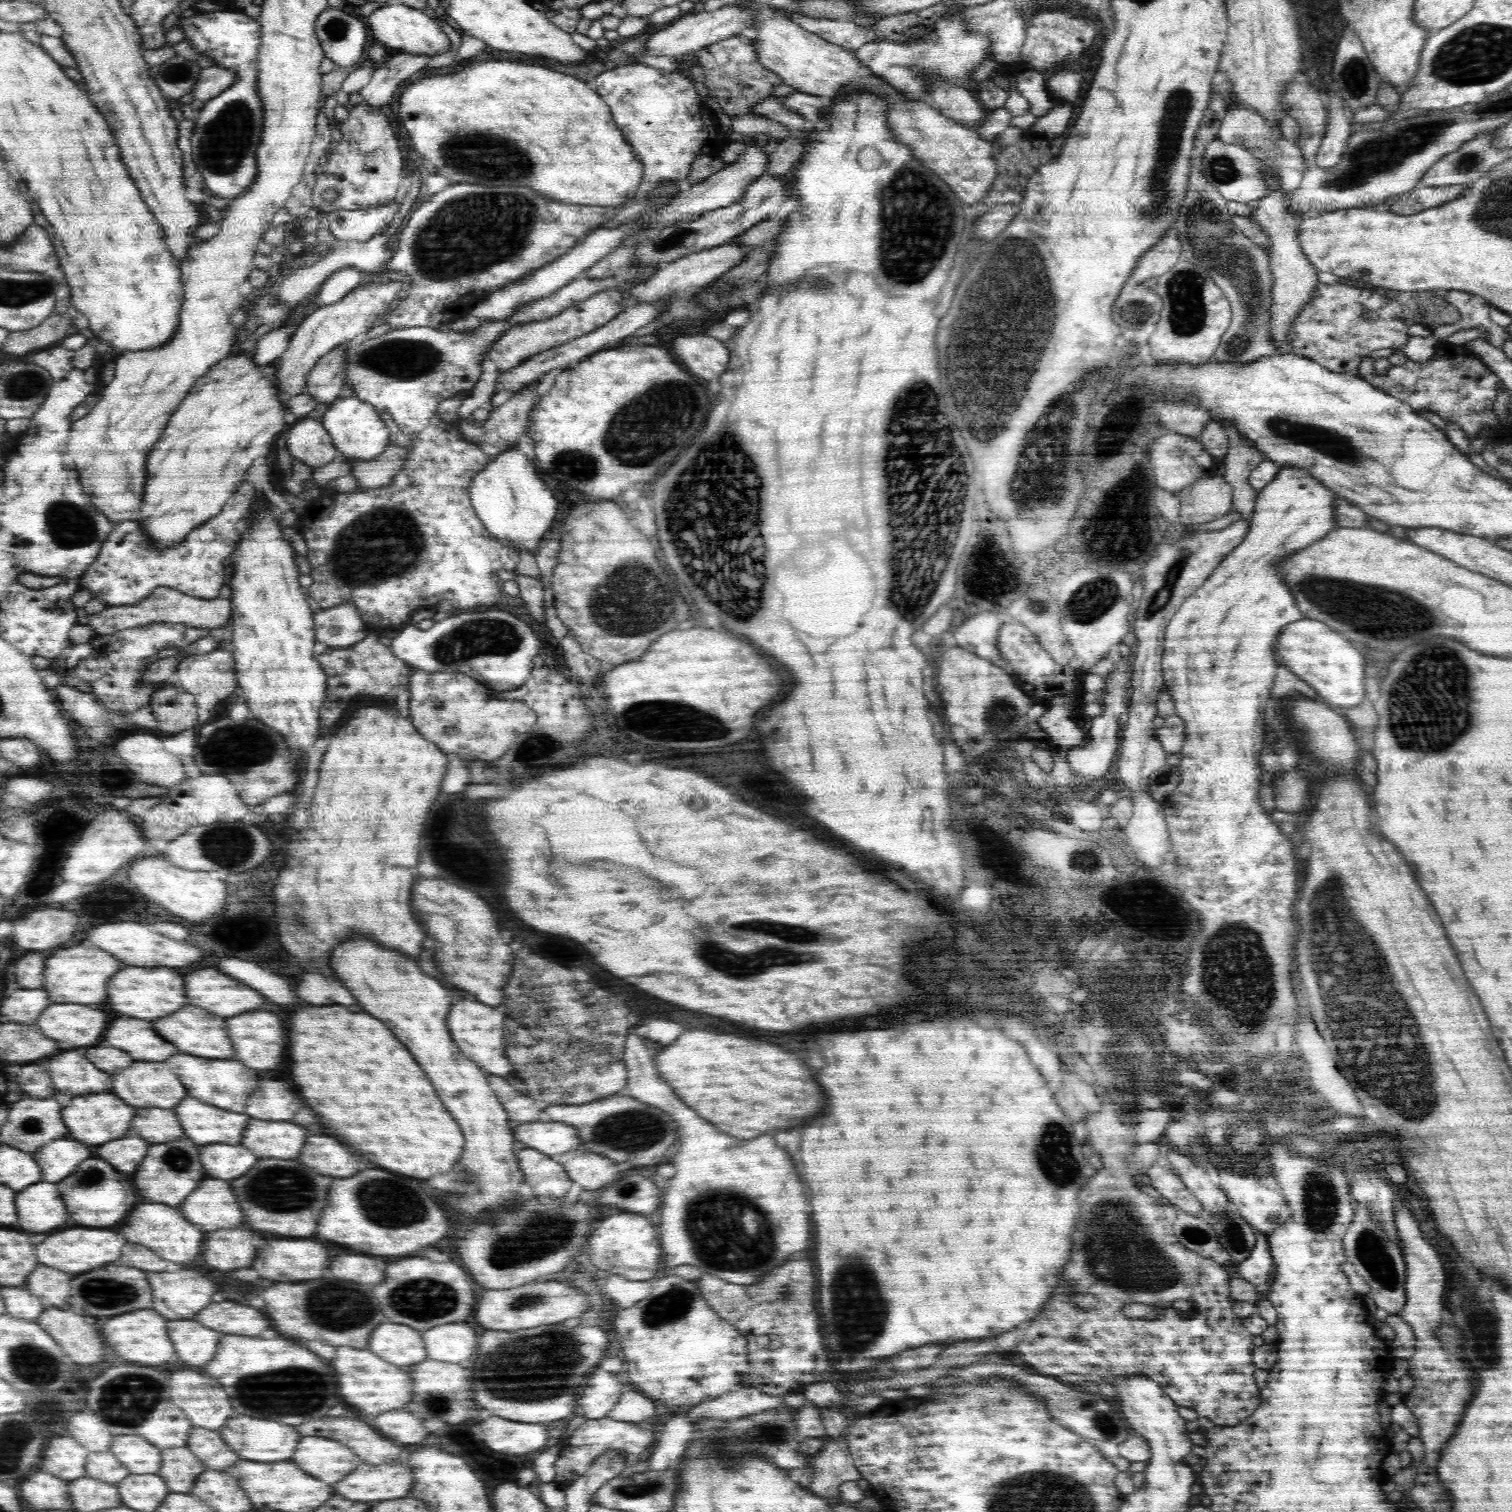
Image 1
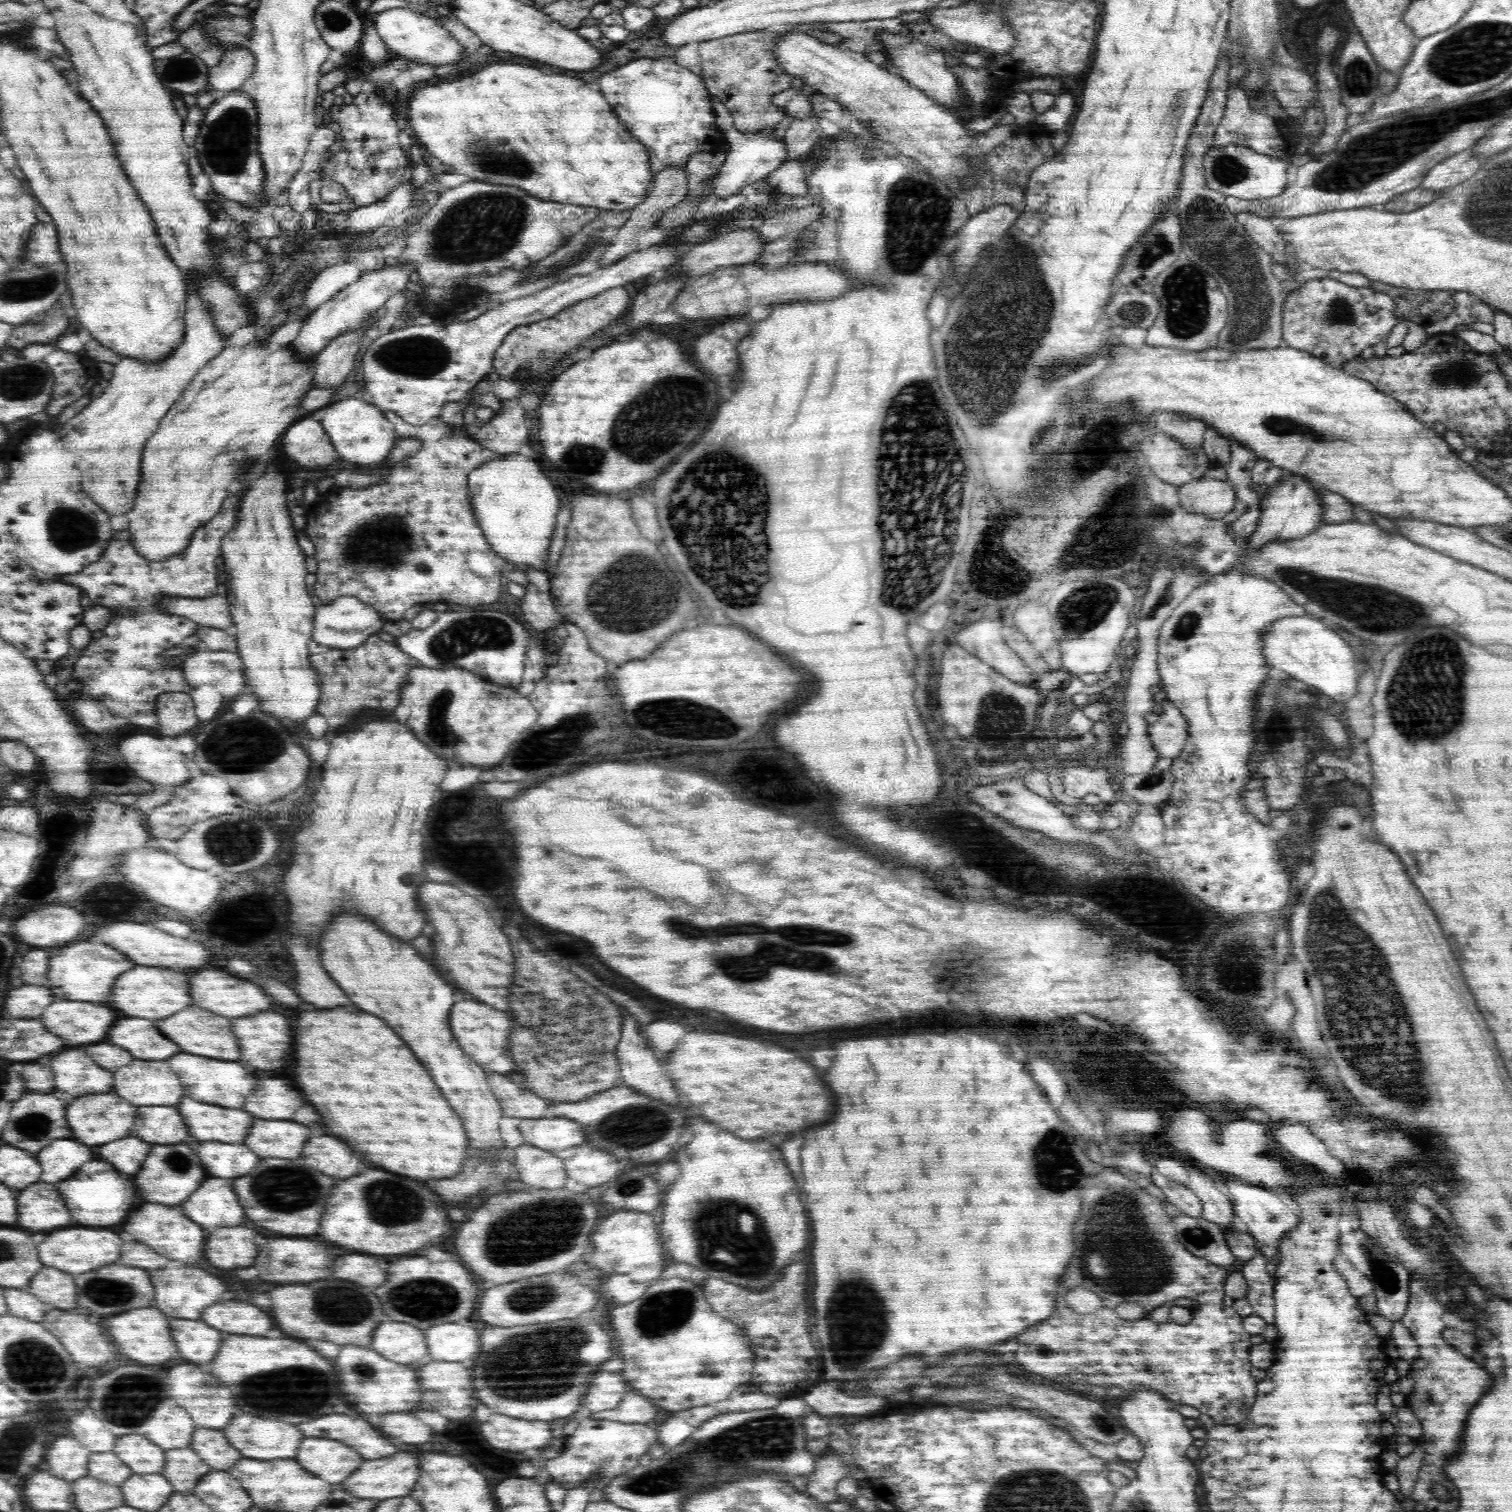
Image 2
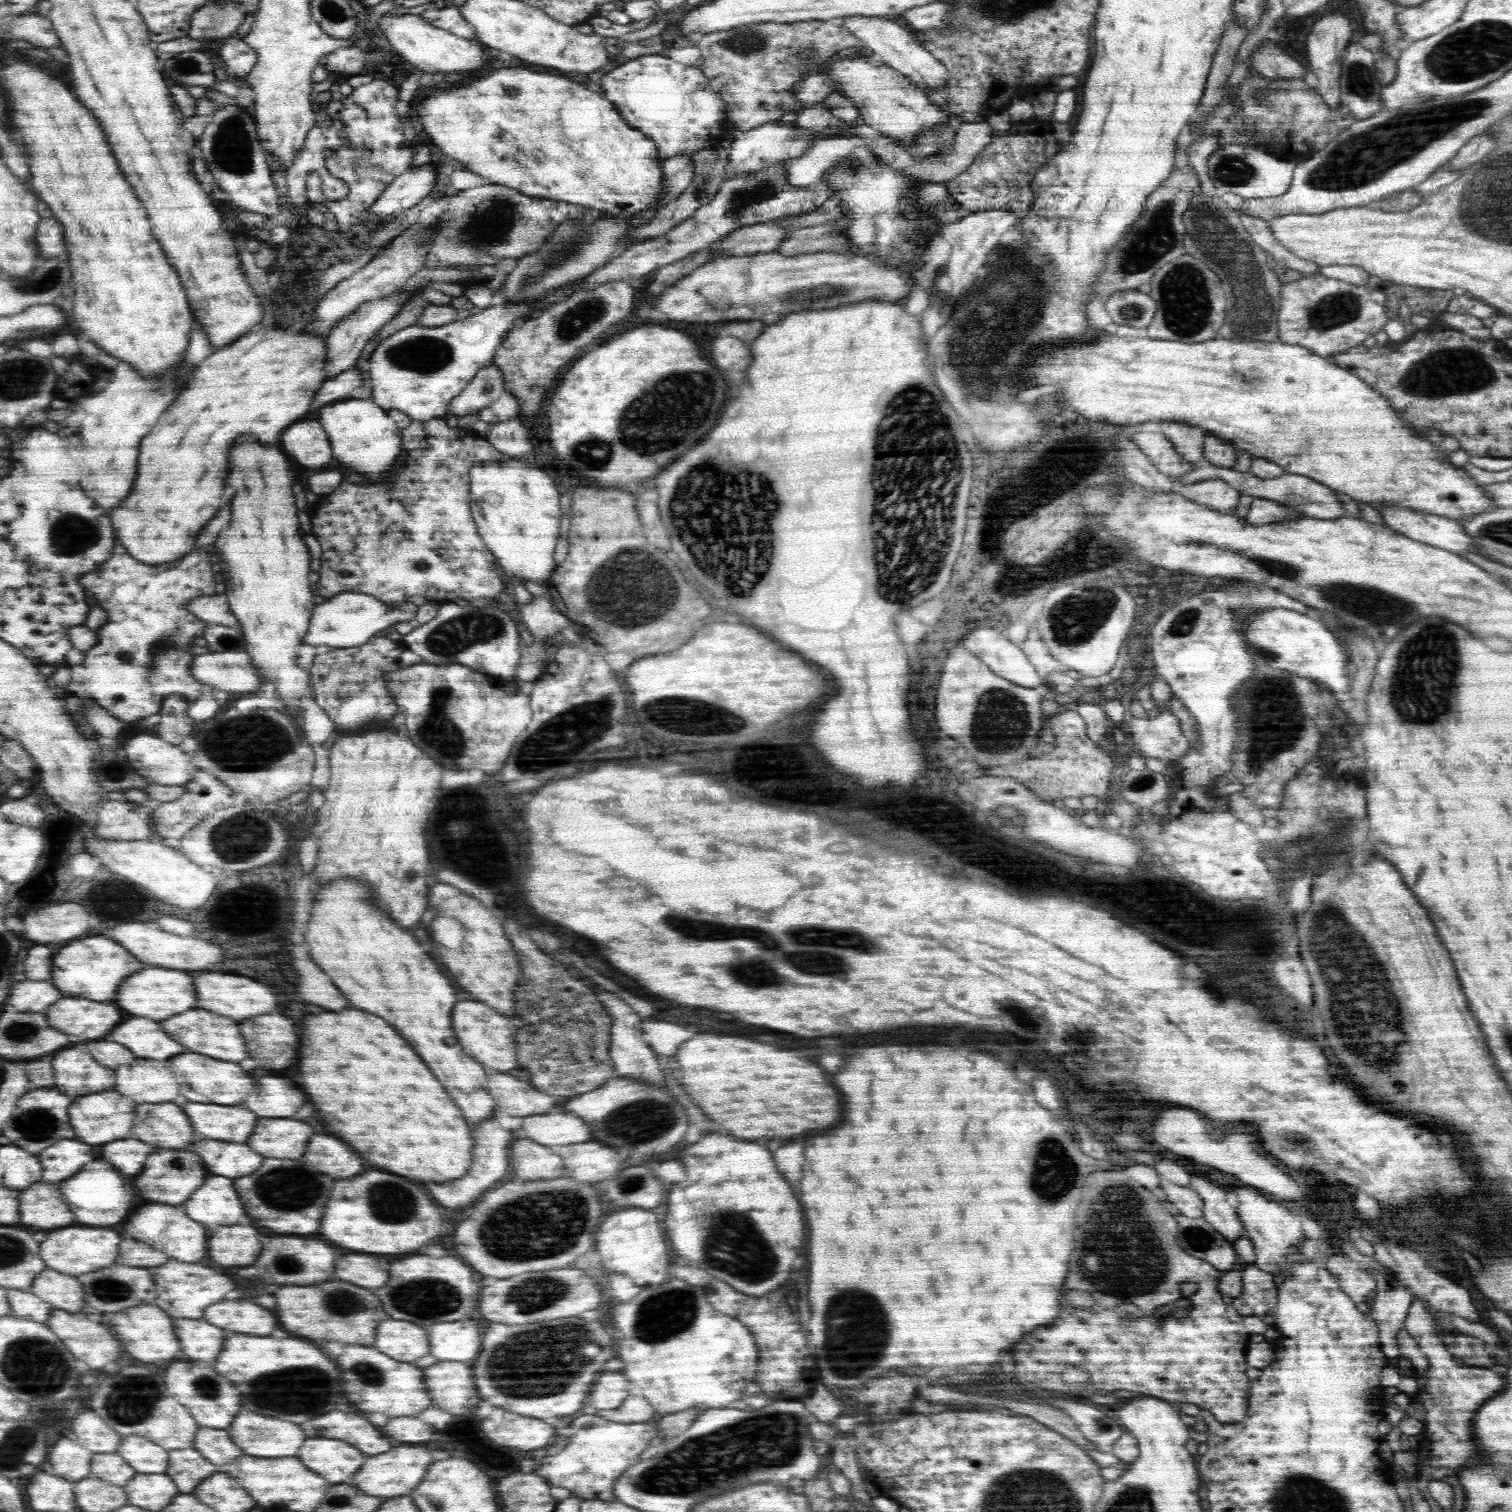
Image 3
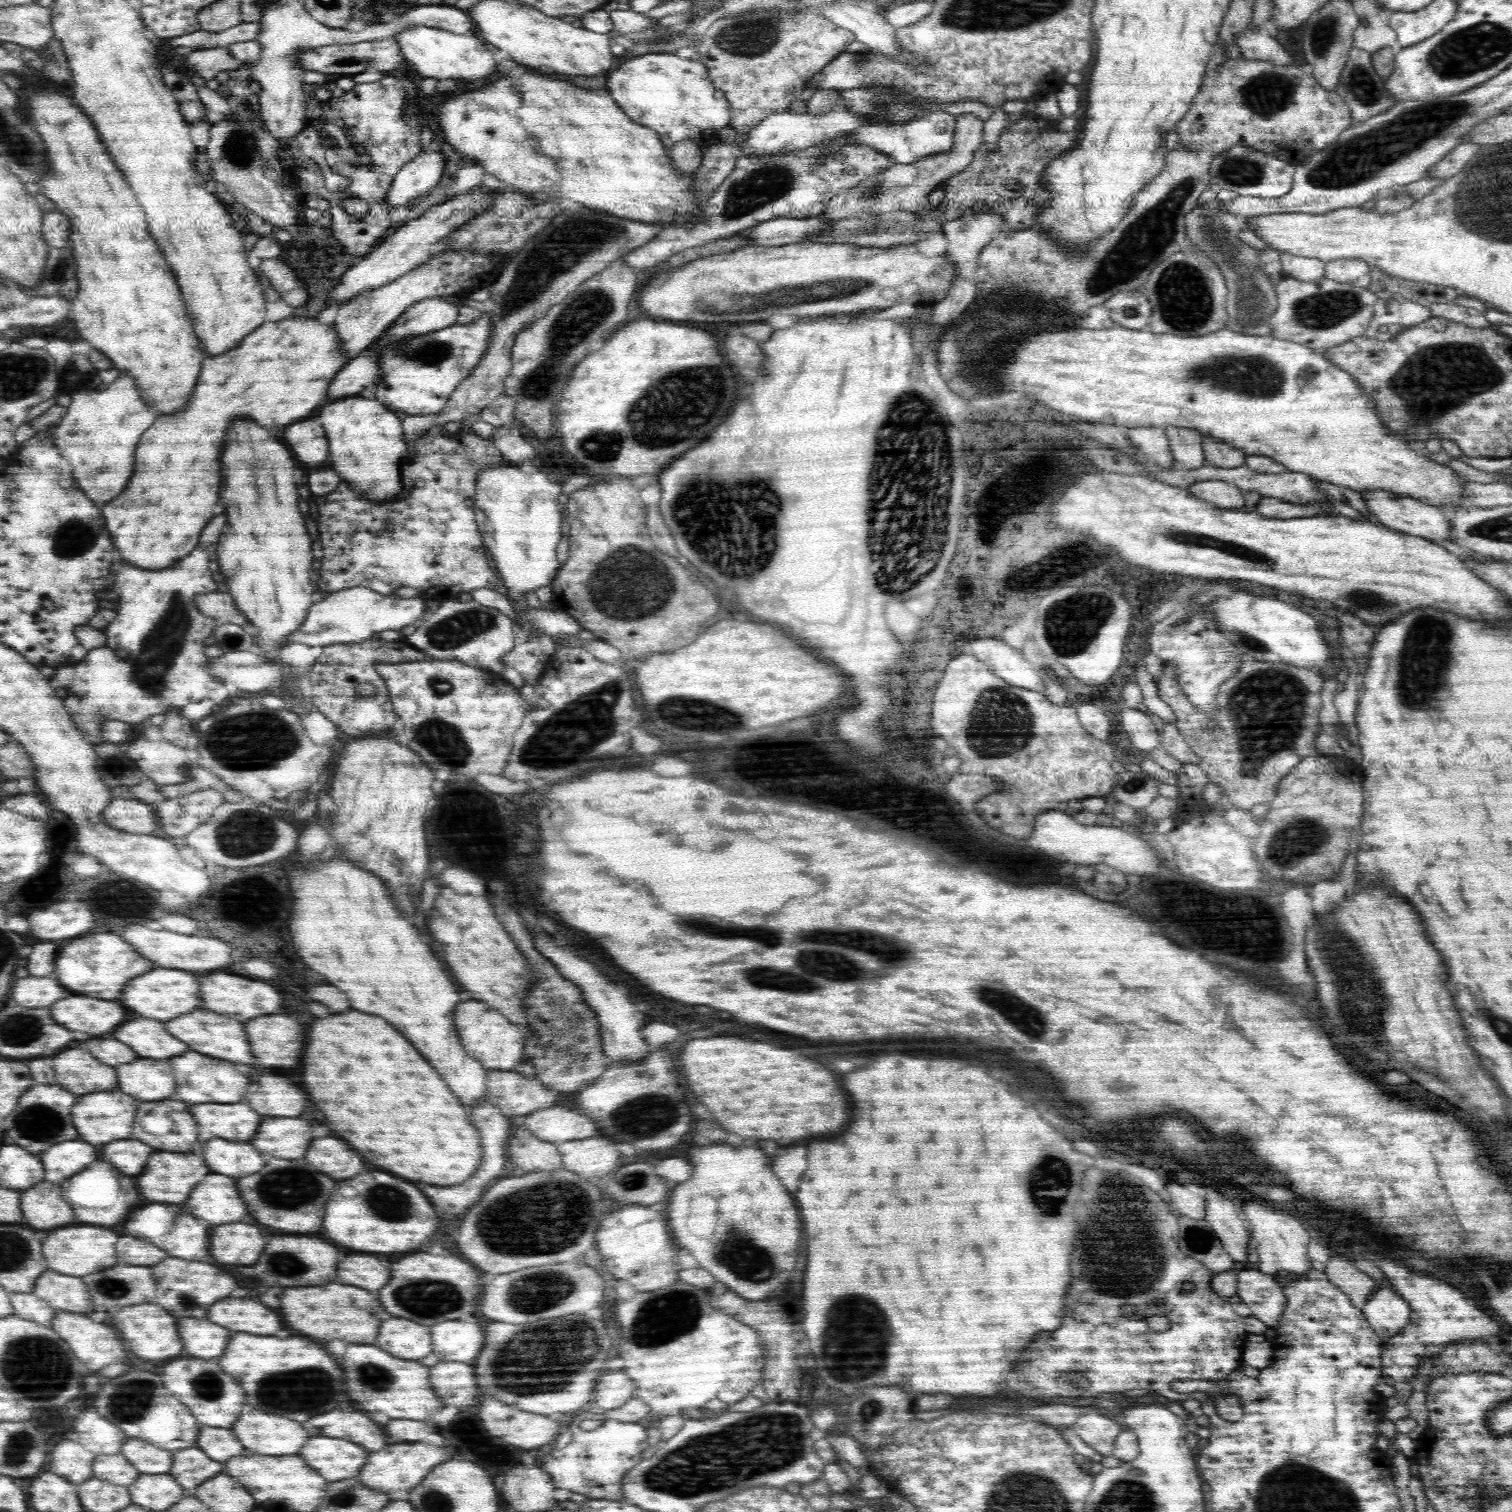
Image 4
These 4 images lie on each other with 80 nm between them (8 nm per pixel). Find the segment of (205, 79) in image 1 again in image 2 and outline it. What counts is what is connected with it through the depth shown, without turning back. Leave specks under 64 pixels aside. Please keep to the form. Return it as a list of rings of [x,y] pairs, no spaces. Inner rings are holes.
[[[230,46],[222,60],[210,68],[203,92],[230,92],[249,86],[255,68],[255,56],[248,48]]]

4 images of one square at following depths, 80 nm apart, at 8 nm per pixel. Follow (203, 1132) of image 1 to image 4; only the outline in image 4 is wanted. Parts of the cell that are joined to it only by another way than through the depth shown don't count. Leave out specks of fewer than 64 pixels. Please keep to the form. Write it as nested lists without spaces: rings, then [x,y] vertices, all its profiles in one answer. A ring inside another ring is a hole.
[[[242,1102],[228,1106],[194,1104],[190,1111],[200,1128],[210,1132],[210,1136],[228,1138],[236,1142],[250,1140],[262,1122],[262,1116]]]

